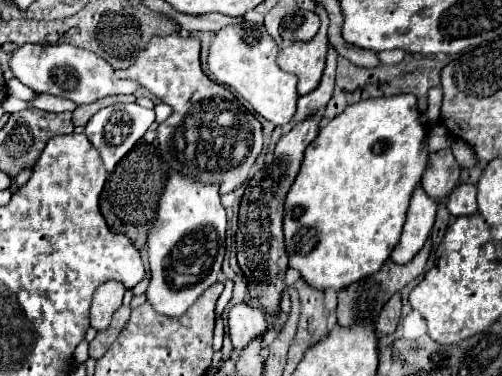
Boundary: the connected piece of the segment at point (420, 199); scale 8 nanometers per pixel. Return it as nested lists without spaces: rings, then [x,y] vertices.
[[[418,184],[412,194],[412,200],[410,200],[402,238],[390,258],[394,262],[410,262],[418,254],[418,250],[424,246],[426,238],[430,236],[430,230],[434,226],[434,218],[436,218],[436,204],[424,192],[422,184]]]

